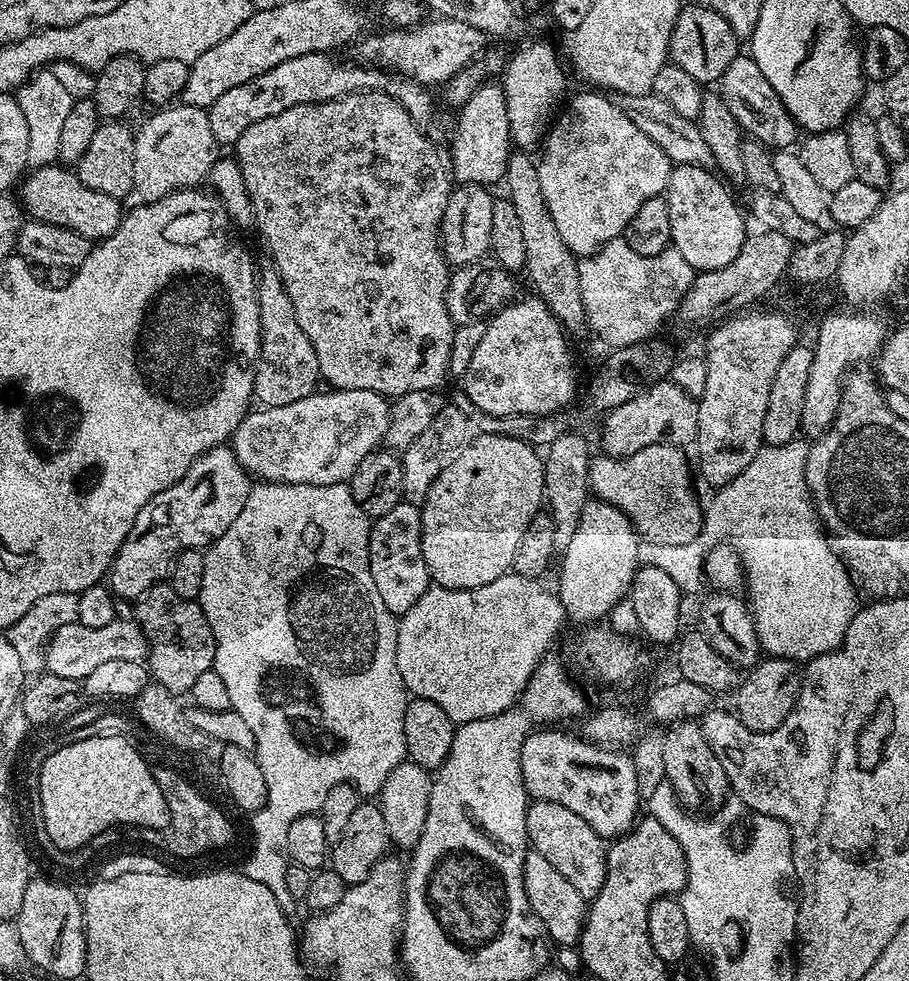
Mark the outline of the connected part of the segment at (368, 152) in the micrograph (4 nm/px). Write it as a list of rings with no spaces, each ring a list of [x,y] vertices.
[[[349,92],[346,96],[339,96],[337,100],[327,100],[321,104],[303,104],[302,106],[290,106],[290,110],[282,110],[282,114],[274,114],[270,118],[262,118],[262,122],[254,122],[254,126],[246,126],[242,134],[234,145],[234,159],[242,170],[242,178],[246,182],[248,197],[252,203],[252,220],[256,228],[260,231],[260,236],[264,239],[264,244],[268,247],[268,252],[272,255],[274,271],[280,275],[280,281],[284,284],[286,294],[294,306],[294,318],[298,318],[298,326],[305,332],[306,338],[310,338],[310,346],[314,346],[314,354],[318,354],[318,366],[320,375],[325,385],[333,389],[342,390],[374,390],[382,394],[385,398],[398,398],[407,392],[414,390],[436,390],[441,387],[440,383],[444,379],[449,379],[450,365],[452,363],[452,340],[456,337],[456,324],[454,323],[453,313],[448,311],[448,289],[450,287],[450,265],[444,258],[444,250],[440,246],[440,223],[442,214],[446,210],[446,202],[452,196],[454,187],[450,179],[449,169],[446,167],[446,160],[440,157],[438,149],[432,145],[432,140],[423,132],[421,125],[393,96],[387,96],[384,92]]]

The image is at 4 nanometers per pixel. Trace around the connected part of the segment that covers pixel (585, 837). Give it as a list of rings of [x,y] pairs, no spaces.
[[[532,800],[526,810],[526,834],[531,851],[542,854],[578,894],[582,894],[585,902],[591,902],[602,890],[606,882],[606,866],[608,865],[608,849],[604,837],[599,836],[578,814],[566,810],[566,806],[558,806],[558,802],[542,802]]]

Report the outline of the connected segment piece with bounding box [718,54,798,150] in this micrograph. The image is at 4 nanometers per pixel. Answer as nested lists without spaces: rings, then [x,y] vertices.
[[[738,54],[718,81],[719,96],[725,100],[726,106],[734,114],[737,124],[744,134],[753,140],[759,140],[769,150],[788,150],[797,143],[798,125],[792,115],[782,106],[774,86],[766,82],[766,74],[758,70],[758,66],[748,54]]]

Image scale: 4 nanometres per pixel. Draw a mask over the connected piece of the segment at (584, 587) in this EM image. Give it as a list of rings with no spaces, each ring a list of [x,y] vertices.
[[[597,498],[589,499],[588,504],[584,507],[582,514],[580,515],[578,530],[574,530],[574,538],[570,538],[570,542],[566,545],[566,547],[564,547],[562,555],[558,560],[558,568],[560,564],[560,588],[558,587],[558,595],[560,601],[562,602],[562,606],[564,607],[565,617],[567,617],[571,623],[573,620],[574,623],[580,624],[579,626],[595,625],[597,622],[603,621],[600,619],[602,619],[603,616],[606,615],[607,612],[623,598],[623,596],[625,599],[625,597],[629,595],[632,586],[632,579],[636,576],[636,569],[638,567],[638,561],[636,561],[636,559],[640,556],[640,546],[642,547],[642,544],[638,539],[636,529],[634,529],[633,524],[628,520],[628,516],[622,510],[614,507],[614,505],[608,504],[606,501],[602,501]]]

